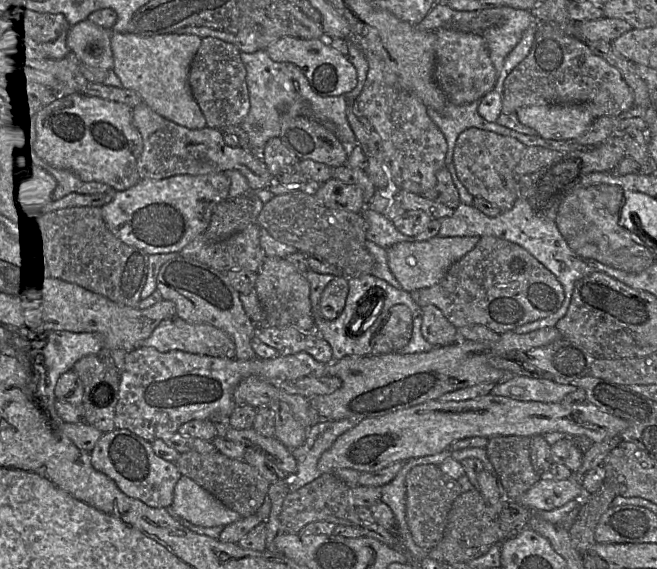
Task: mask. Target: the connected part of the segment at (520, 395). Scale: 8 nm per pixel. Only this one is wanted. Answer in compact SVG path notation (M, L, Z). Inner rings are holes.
M507 374L501 383L492 388L490 394L519 401L560 403L567 394L576 389L571 384L560 384L544 378Z

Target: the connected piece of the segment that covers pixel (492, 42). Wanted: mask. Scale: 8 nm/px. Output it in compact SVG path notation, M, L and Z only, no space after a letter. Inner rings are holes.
M498 7L501 10L502 23L488 28L481 35L487 42L490 59L497 74L503 68L506 56L520 41L525 30L536 23L530 10Z

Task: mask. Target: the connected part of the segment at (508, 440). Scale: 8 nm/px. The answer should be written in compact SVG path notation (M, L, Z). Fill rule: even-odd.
M526 436L489 438L486 454L500 477L505 500L518 502L541 479L531 463L530 440Z

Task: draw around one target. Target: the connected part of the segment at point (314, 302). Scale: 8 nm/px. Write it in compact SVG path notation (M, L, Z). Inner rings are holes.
M311 270L303 275L305 275L305 278L310 283L310 299L315 331L330 344L334 361L349 355L370 355L371 339L383 327L389 315L390 308L395 304L407 305L413 315L412 337L409 343L399 350L398 353L412 354L427 352L434 348L422 334L422 308L418 305L412 293L402 288L395 288L387 281L373 274L348 278L349 291L344 309L336 319L327 320L322 316L320 311L320 298L325 287L333 281L336 276L333 274L320 274Z

